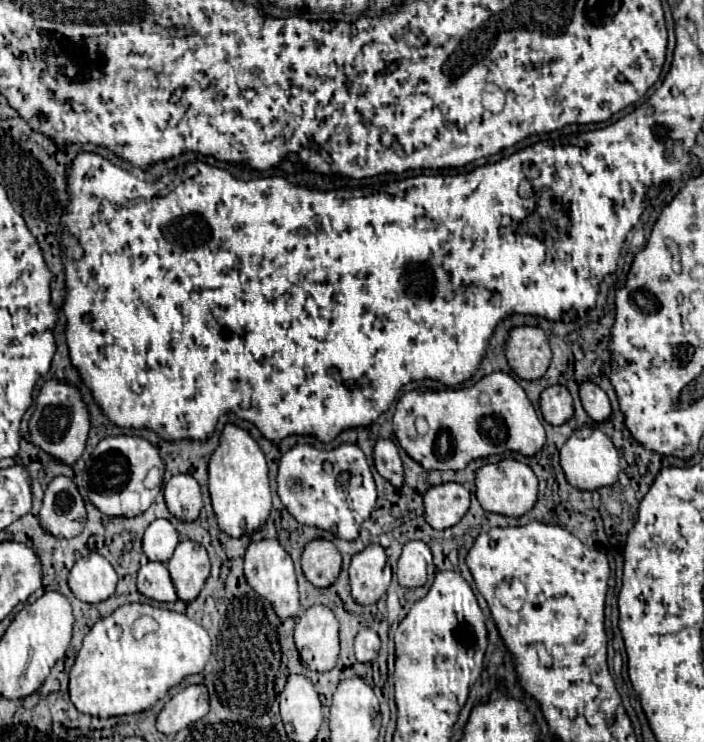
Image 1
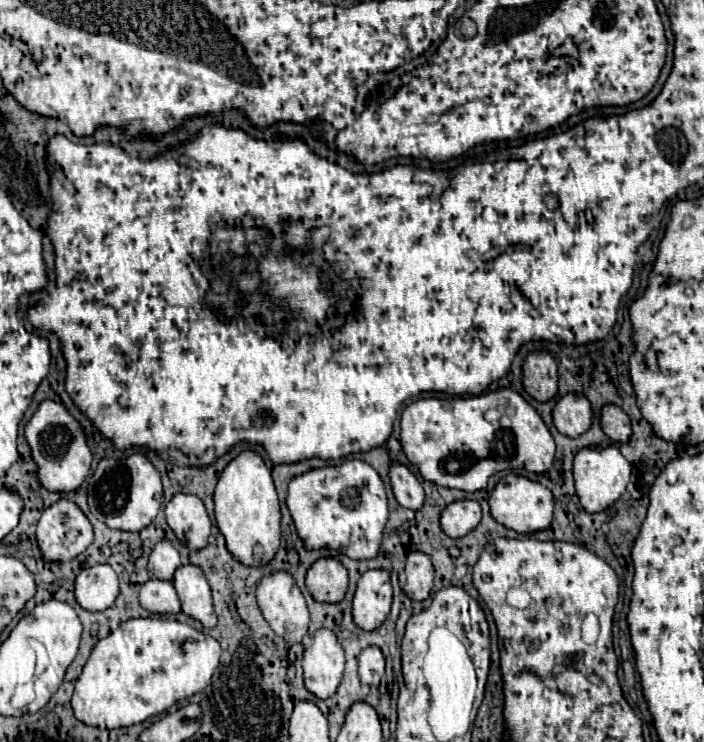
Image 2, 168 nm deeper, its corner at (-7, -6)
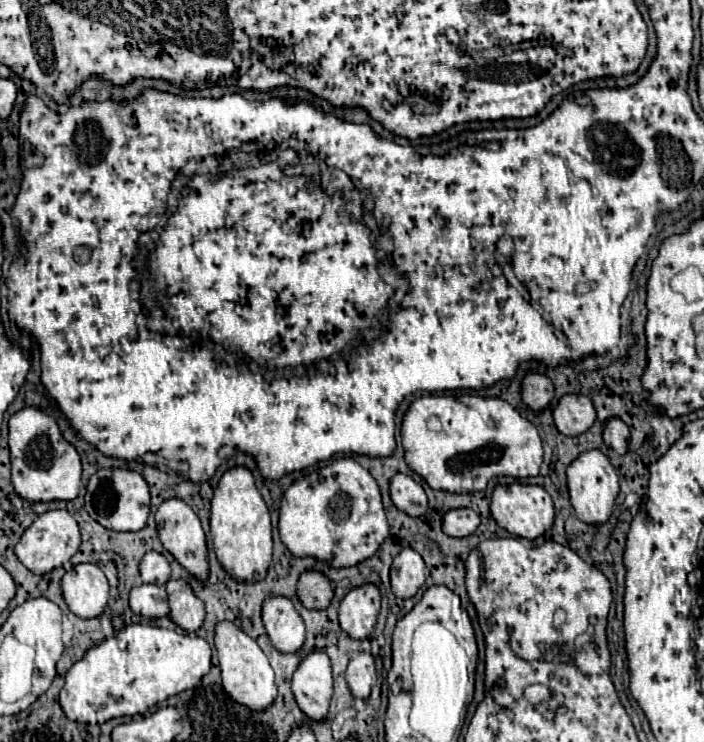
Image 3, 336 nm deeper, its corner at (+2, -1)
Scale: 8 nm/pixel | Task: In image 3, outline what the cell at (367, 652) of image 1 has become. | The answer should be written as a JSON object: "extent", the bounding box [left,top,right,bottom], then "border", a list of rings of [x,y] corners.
{"extent":[347,652,375,698],"border":[[[361,652],[355,658],[351,658],[347,666],[347,684],[353,696],[359,696],[359,698],[369,696],[375,684],[375,662],[369,652]]]}

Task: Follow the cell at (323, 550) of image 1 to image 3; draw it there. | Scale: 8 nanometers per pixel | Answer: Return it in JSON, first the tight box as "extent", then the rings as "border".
{"extent":[297,570,333,610],"border":[[[307,570],[299,578],[297,596],[305,608],[321,610],[321,608],[327,608],[333,598],[333,584],[323,572]]]}

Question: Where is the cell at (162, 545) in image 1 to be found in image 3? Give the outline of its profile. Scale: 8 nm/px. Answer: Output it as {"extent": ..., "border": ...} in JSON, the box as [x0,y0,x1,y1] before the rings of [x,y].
{"extent":[139,552,171,584],"border":[[[147,552],[139,564],[139,570],[141,570],[143,582],[149,582],[149,584],[165,584],[171,578],[169,562],[159,552]]]}

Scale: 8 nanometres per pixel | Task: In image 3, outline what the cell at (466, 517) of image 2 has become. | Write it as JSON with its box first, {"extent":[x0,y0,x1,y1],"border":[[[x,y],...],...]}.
{"extent":[443,508,479,538],"border":[[[455,508],[443,516],[443,532],[447,536],[463,538],[477,530],[479,516],[471,508]]]}

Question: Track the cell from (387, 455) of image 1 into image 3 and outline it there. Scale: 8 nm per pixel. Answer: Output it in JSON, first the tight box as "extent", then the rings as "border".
{"extent":[391,474,427,516],"border":[[[395,474],[391,478],[391,500],[393,504],[409,514],[409,516],[421,516],[427,510],[427,496],[421,484],[415,484],[411,476]]]}

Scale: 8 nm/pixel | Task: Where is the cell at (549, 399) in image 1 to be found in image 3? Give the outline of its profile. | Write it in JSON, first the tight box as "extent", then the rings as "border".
{"extent":[553,394,595,436],"border":[[[565,394],[553,410],[555,426],[565,436],[579,436],[595,422],[595,408],[587,396]]]}

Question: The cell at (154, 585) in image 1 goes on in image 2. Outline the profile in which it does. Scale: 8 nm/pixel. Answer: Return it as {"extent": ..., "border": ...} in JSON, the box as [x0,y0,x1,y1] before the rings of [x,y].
{"extent":[140,579,180,613],"border":[[[150,579],[140,589],[140,605],[152,613],[180,613],[180,601],[174,585]]]}

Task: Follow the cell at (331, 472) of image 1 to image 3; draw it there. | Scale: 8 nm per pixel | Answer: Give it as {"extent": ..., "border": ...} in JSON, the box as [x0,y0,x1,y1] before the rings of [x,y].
{"extent":[279,458,389,568],"border":[[[337,458],[329,466],[297,478],[281,498],[279,534],[281,542],[291,550],[293,556],[313,556],[317,560],[329,562],[335,568],[353,566],[365,558],[371,558],[389,534],[389,524],[375,478],[353,458]]]}

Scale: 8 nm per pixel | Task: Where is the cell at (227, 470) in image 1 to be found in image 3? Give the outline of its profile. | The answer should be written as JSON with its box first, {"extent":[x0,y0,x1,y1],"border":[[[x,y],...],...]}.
{"extent":[211,466,273,582],"border":[[[235,466],[221,476],[211,500],[211,536],[217,560],[233,578],[243,582],[265,578],[273,550],[271,518],[249,468]]]}

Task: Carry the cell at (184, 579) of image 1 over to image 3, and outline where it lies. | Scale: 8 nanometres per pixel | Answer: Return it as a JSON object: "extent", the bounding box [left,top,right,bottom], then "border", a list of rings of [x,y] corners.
{"extent":[165,578,205,632],"border":[[[177,578],[177,580],[169,580],[165,584],[165,588],[169,594],[169,606],[171,606],[169,616],[171,616],[171,620],[187,632],[199,630],[203,620],[205,620],[205,606],[195,596],[191,586],[185,580]]]}

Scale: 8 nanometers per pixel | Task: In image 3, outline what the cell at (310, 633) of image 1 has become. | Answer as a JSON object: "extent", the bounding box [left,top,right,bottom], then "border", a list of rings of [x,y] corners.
{"extent":[293,648,333,720],"border":[[[315,648],[303,656],[299,668],[293,674],[293,694],[299,708],[315,720],[327,718],[329,700],[333,694],[331,660],[323,650]]]}

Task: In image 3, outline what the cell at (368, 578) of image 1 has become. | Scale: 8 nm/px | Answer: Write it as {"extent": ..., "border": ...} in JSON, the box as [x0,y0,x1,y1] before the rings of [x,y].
{"extent":[339,584,381,640],"border":[[[375,584],[355,586],[345,594],[339,606],[339,622],[341,628],[355,640],[367,638],[377,622],[377,614],[381,608],[381,594]]]}

